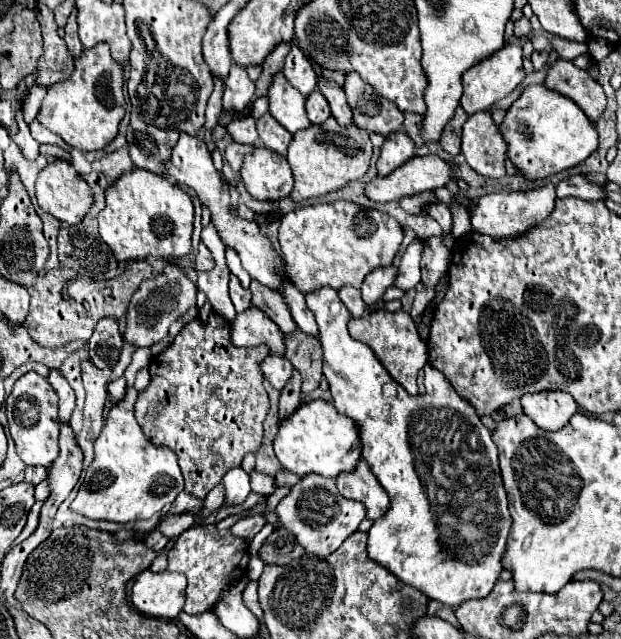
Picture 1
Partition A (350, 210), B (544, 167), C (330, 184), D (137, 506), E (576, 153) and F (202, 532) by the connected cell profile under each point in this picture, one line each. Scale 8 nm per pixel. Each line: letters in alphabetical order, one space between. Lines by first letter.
A
B E
C
D
F

